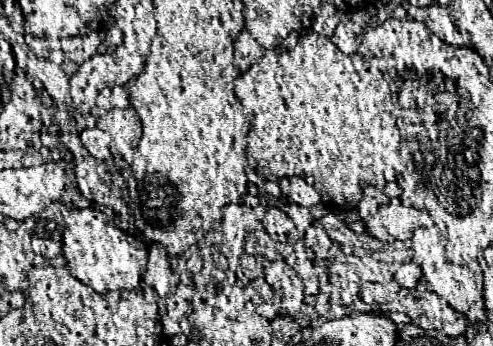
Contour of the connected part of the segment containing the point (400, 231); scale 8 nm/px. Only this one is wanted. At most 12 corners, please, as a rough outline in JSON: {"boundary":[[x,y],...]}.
{"boundary":[[399,199],[363,219],[365,233],[381,243],[407,241],[429,213]]}

